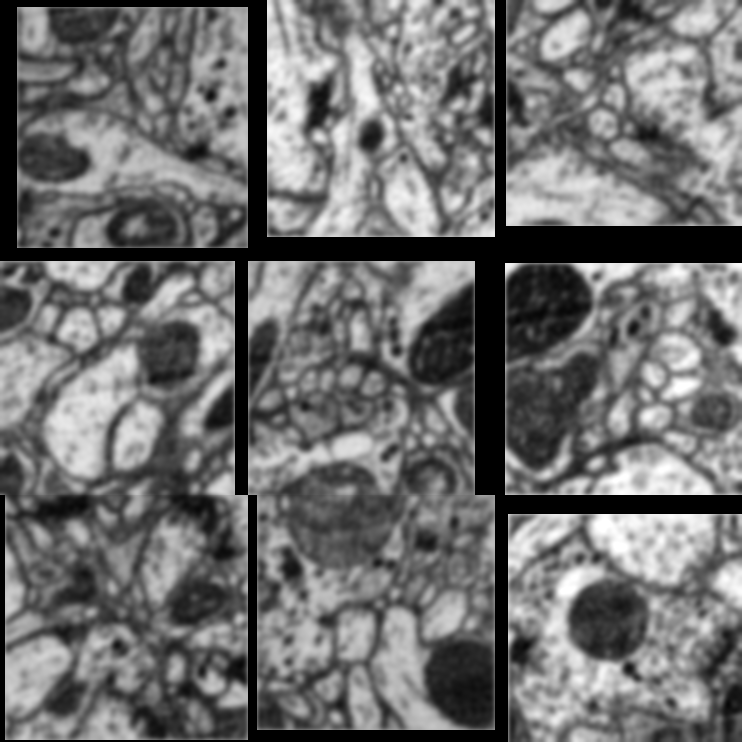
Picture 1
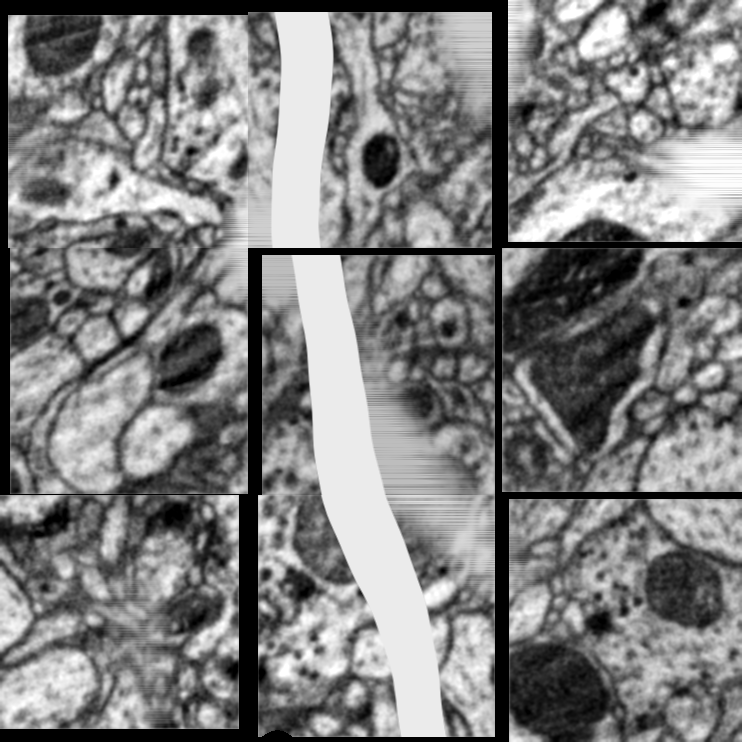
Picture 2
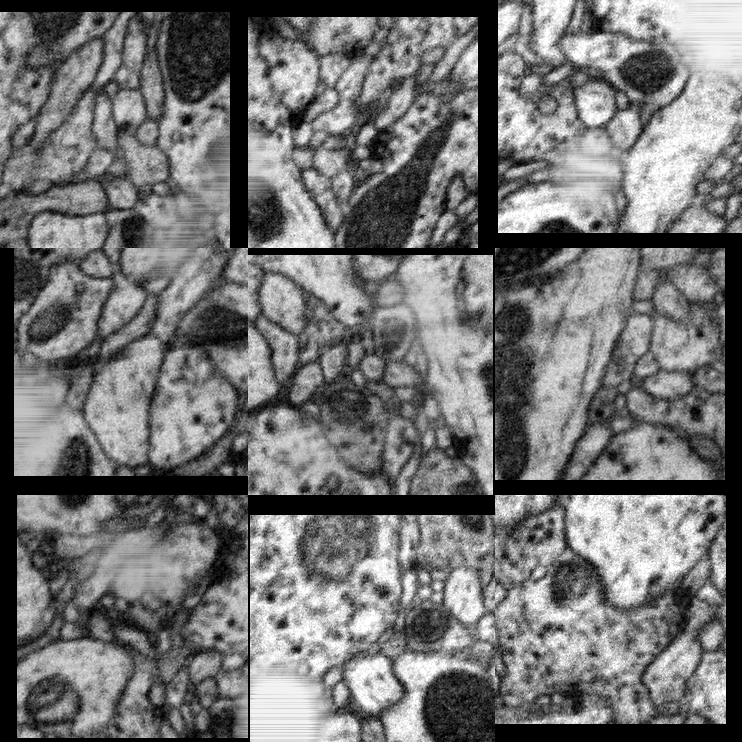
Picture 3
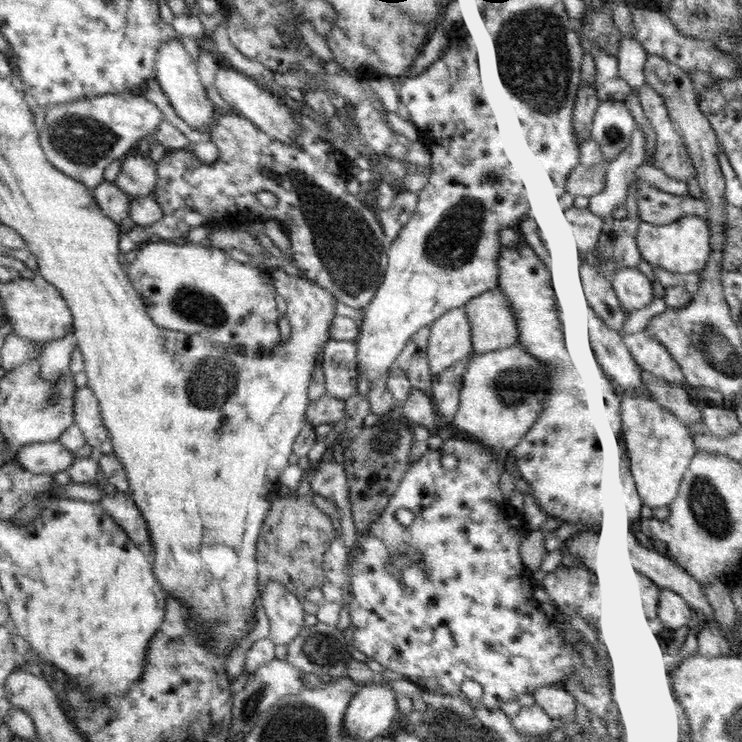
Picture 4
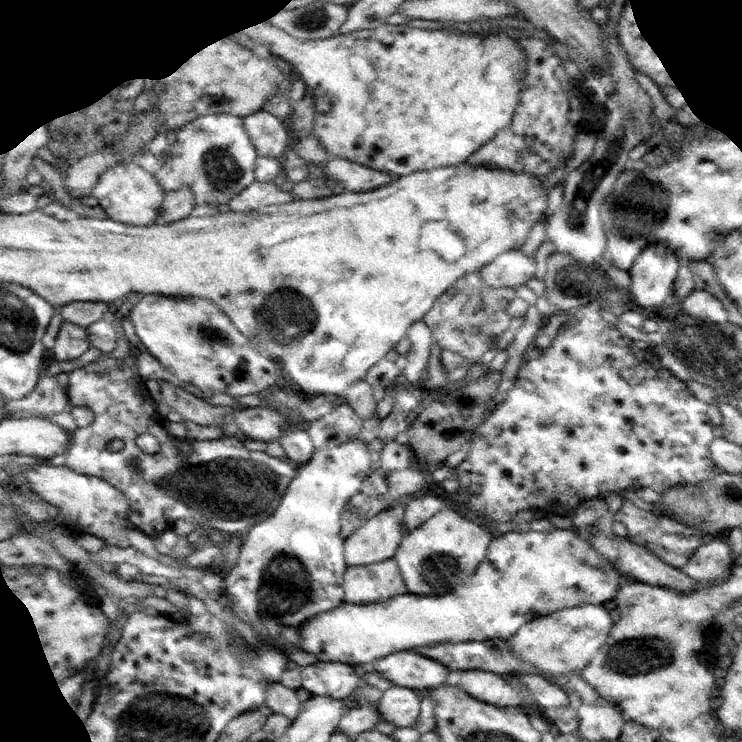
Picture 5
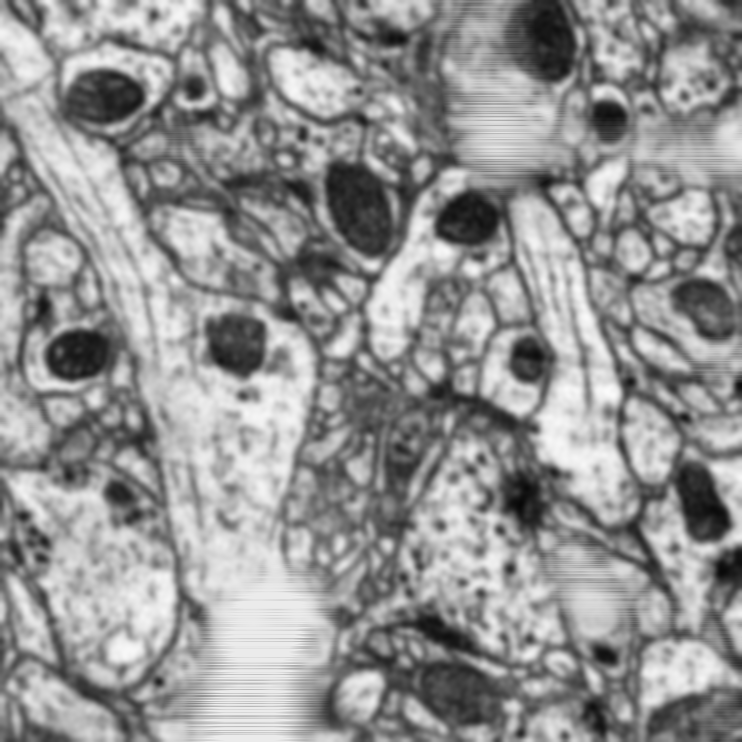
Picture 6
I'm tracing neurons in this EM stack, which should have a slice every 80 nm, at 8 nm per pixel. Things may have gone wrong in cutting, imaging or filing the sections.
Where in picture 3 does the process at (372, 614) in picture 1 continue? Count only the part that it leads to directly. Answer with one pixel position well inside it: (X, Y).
(370, 677)

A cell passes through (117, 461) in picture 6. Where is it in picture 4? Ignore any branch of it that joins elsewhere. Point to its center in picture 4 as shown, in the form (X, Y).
(120, 507)

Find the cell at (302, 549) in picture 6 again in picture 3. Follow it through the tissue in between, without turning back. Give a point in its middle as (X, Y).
(464, 597)

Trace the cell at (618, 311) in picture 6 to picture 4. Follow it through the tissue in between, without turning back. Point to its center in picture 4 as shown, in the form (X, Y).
(597, 293)

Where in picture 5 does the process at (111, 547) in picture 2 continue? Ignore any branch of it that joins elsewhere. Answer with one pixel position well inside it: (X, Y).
(712, 558)

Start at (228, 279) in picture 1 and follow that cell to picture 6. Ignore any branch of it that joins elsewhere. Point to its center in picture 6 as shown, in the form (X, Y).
(504, 289)

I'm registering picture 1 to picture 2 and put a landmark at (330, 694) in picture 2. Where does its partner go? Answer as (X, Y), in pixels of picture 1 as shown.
(314, 678)

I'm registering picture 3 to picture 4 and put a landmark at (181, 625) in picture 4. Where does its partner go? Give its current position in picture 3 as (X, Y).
(551, 556)

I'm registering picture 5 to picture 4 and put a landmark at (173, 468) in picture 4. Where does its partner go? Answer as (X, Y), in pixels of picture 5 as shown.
(341, 247)

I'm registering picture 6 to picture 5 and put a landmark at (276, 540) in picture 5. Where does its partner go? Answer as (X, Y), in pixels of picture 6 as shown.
(428, 228)

